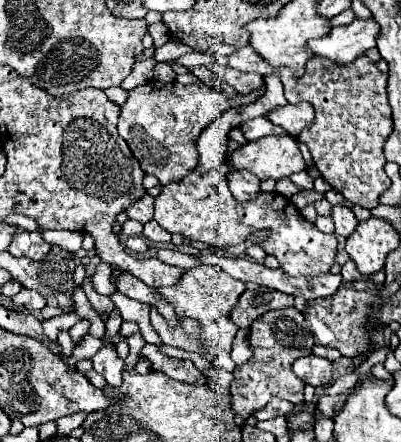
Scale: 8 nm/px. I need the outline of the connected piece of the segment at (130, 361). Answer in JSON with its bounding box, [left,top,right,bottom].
[125,333,145,369]

